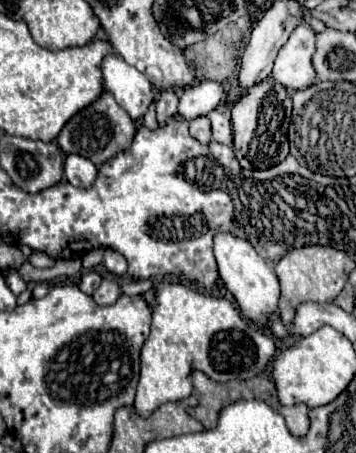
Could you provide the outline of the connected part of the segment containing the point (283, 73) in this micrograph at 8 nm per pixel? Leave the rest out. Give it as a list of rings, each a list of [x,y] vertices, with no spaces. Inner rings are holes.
[[[299,24],[279,50],[273,64],[273,80],[291,90],[303,90],[315,82],[311,54],[315,52],[315,32]]]

